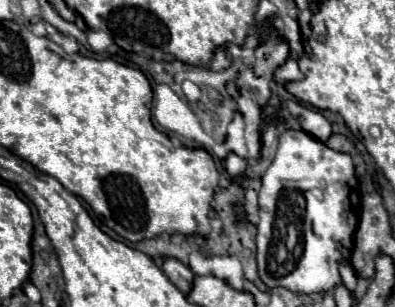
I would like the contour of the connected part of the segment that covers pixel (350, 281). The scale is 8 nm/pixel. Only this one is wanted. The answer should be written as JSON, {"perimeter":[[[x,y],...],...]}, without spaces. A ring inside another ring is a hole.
{"perimeter":[[[340,261],[340,275],[342,275],[344,285],[346,285],[350,291],[354,291],[354,287],[356,287],[356,273],[354,273],[354,269],[350,267],[348,261]]]}

